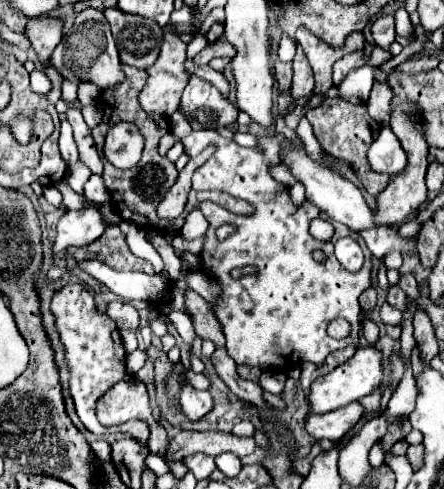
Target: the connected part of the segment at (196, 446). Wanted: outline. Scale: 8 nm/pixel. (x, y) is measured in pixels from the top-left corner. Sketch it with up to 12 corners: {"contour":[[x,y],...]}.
{"contour":[[184,432],[170,438],[164,460],[196,452],[238,458],[256,450],[254,438],[224,432]]}

